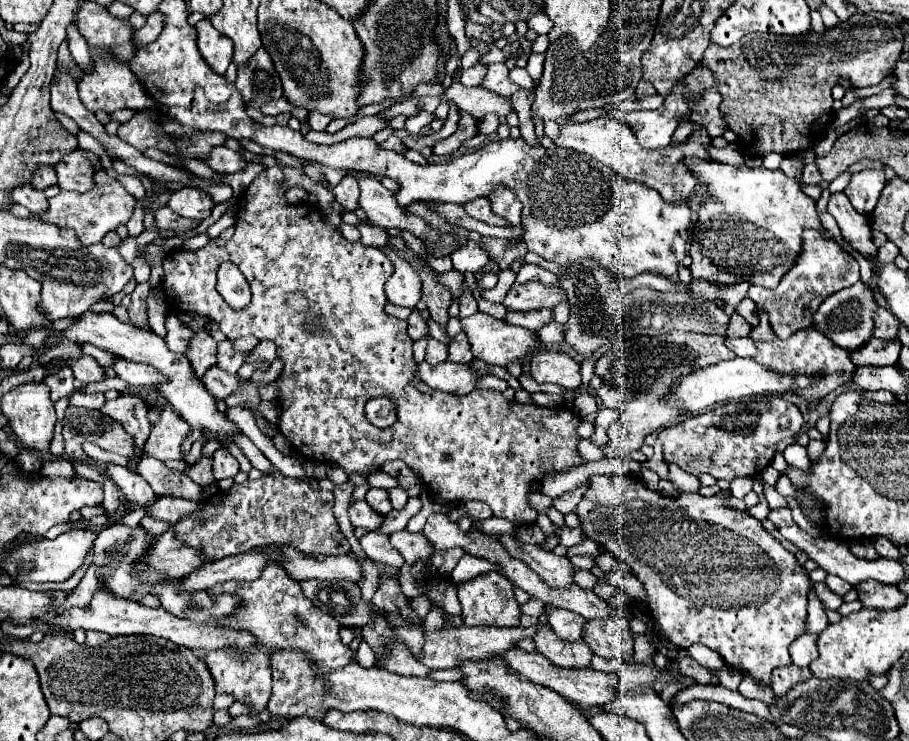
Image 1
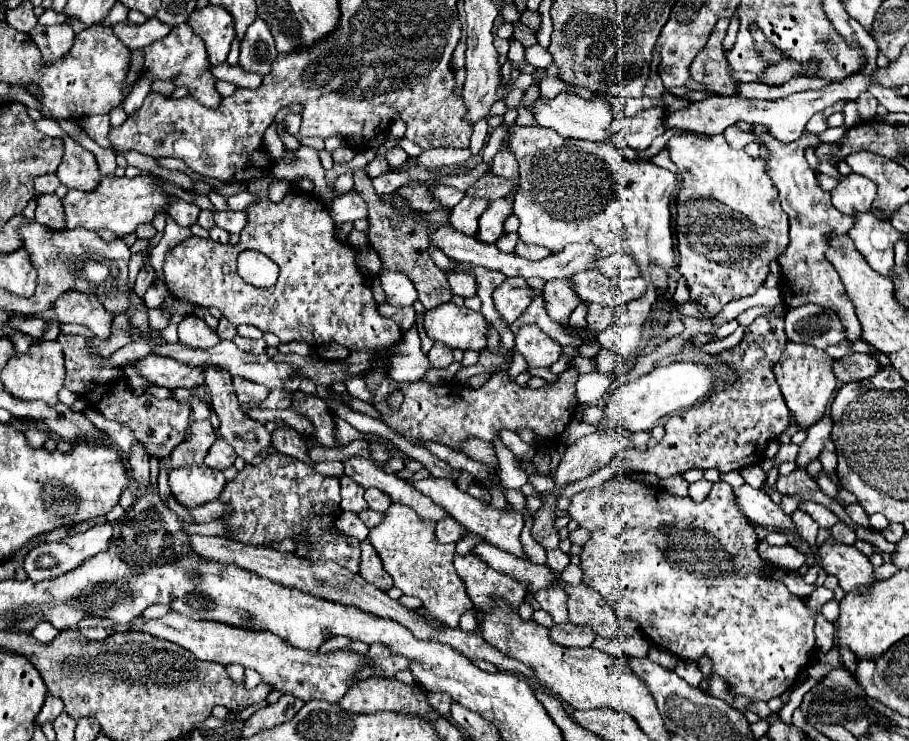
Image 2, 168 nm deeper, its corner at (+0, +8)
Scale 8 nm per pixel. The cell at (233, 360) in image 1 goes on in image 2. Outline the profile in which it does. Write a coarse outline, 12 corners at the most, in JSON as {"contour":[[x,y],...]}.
{"contour":[[235,337],[233,343],[251,355],[263,355],[263,339]]}

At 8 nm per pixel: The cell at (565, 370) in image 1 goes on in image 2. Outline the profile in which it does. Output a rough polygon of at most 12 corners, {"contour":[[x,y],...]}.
{"contour":[[537,325],[515,335],[529,367],[551,367],[561,345]]}

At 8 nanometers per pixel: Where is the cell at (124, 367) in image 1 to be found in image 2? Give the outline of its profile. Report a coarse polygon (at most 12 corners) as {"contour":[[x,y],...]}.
{"contour":[[147,355],[135,367],[155,385],[199,387],[203,367]]}

